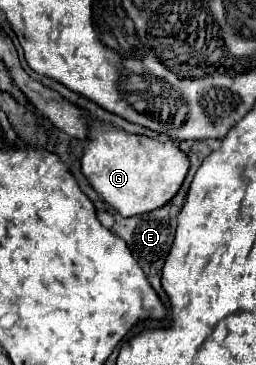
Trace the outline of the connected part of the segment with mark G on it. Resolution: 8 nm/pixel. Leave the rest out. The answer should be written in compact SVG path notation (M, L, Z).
M102 122L92 124L90 142L80 162L82 174L92 188L126 218L166 206L178 194L190 168L188 156L172 140L160 142L148 136L128 134Z

